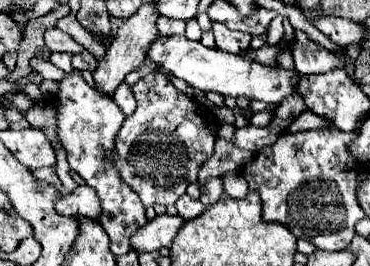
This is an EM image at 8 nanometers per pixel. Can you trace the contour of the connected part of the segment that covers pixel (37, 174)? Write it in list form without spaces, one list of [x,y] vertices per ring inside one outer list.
[[[43,167],[32,172],[33,176],[41,181],[45,181],[53,186],[63,195],[70,193],[66,191],[62,185],[60,179],[58,178],[55,167]]]

